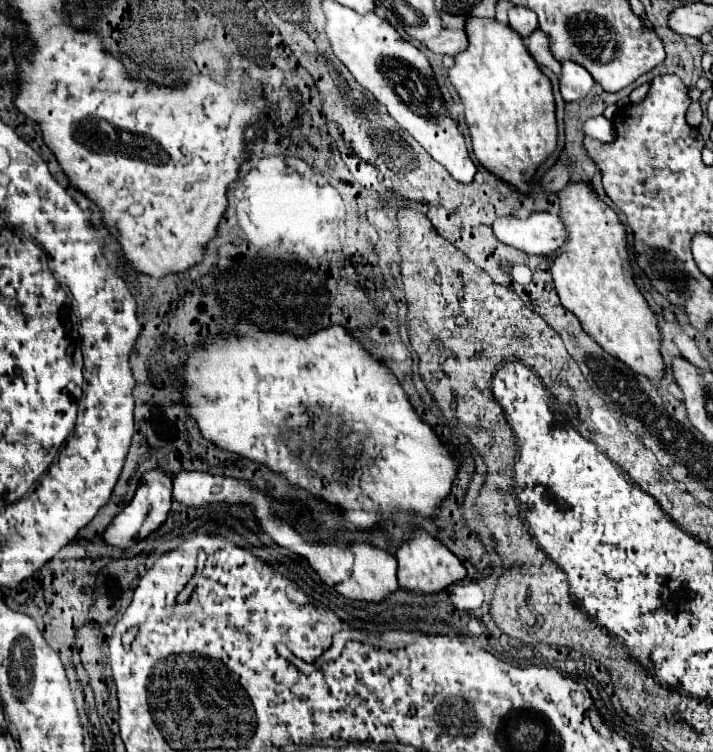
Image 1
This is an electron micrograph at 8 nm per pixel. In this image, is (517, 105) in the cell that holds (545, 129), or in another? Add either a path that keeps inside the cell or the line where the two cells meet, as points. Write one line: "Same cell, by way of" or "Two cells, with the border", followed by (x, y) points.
Same cell, by way of (531, 116)

